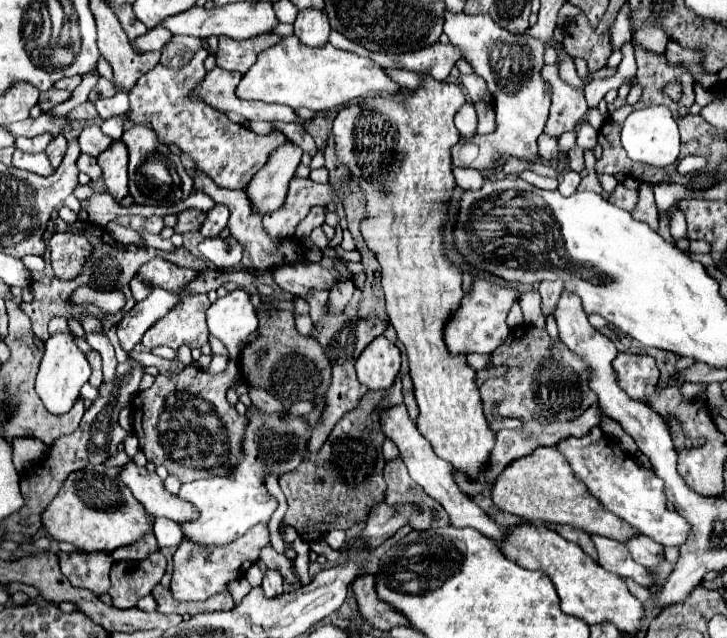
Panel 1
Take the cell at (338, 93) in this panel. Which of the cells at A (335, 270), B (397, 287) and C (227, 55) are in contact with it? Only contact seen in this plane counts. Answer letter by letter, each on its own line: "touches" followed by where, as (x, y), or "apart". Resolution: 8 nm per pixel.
A: apart
B: touches (367, 96)
C: touches (258, 53)

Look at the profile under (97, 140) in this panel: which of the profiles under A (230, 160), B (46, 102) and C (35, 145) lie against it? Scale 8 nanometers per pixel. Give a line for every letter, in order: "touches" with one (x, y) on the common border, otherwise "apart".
A: touches (104, 132)
B: apart
C: apart

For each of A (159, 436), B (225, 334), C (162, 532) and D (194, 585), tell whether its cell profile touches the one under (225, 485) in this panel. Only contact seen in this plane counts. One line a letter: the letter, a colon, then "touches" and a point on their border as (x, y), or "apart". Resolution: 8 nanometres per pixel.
A: touches (236, 463)
B: apart
C: touches (180, 531)
D: touches (223, 544)

